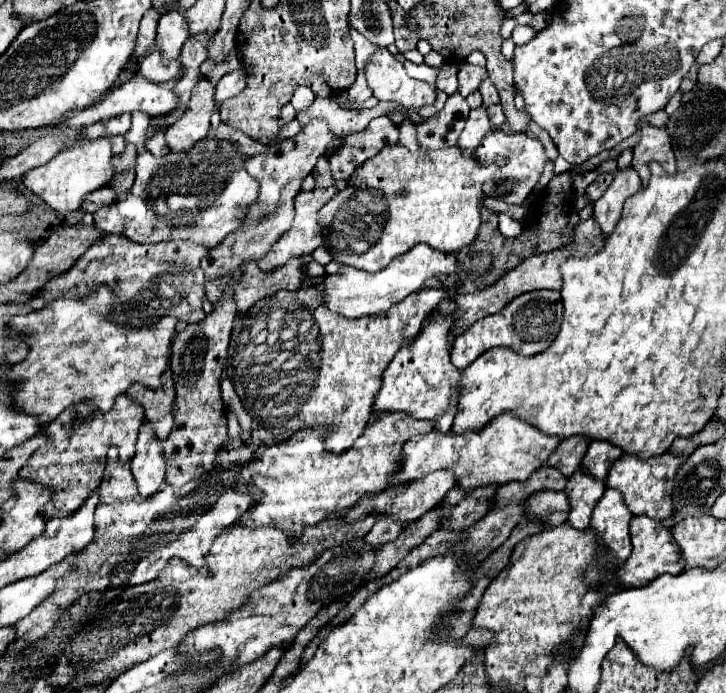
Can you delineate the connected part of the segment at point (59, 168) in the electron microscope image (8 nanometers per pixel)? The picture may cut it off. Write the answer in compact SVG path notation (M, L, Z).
M103 136L99 140L97 138L87 140L79 146L61 150L55 158L51 158L51 162L29 170L23 178L25 186L31 192L35 192L37 196L41 196L53 210L57 210L61 214L79 210L83 204L83 198L87 194L107 186L111 182L111 176L115 176L113 164L111 164L111 160L113 160L111 140L113 140L113 136Z

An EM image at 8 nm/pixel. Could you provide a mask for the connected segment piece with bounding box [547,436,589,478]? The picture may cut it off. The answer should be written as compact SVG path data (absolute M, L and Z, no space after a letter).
M583 436L565 438L559 444L559 448L549 456L547 464L559 468L569 478L581 466L581 460L587 452L587 446L589 446L589 438L583 438Z

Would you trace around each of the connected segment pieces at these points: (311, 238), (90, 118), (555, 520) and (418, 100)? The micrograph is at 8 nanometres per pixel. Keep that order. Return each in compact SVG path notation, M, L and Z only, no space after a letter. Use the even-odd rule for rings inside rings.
M323 188L311 192L299 192L295 198L295 220L287 234L271 246L271 250L257 262L261 270L273 270L285 264L291 256L303 256L323 244L323 228L319 226L319 210L329 202L333 194L325 194Z
M137 76L137 78L131 78L127 82L123 82L121 86L115 86L111 88L99 102L87 106L85 110L81 112L75 112L73 116L69 116L63 124L67 126L75 126L75 128L81 128L81 126L87 126L91 122L99 122L99 120L107 120L107 118L113 118L113 116L119 116L119 114L125 114L125 112L135 112L135 110L141 110L149 116L161 116L161 114L167 114L171 112L175 106L177 106L179 98L173 90L165 90L163 86L143 78L143 76Z
M545 490L527 498L527 516L539 516L547 526L563 524L569 516L569 500L563 490Z
M379 48L365 66L367 84L377 100L393 100L413 110L435 102L437 92L431 84L411 78L403 64L387 48Z

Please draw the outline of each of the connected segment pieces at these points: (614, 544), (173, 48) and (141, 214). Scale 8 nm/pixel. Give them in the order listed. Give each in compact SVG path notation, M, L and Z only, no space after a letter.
M607 488L603 498L593 510L591 526L595 526L599 538L607 546L607 560L613 564L625 562L631 554L629 520L633 514L623 502L623 494L615 488Z
M169 10L167 14L161 16L159 26L157 26L155 48L161 50L167 60L179 58L181 46L187 38L189 38L189 26L187 26L187 20L181 12Z
M201 140L191 150L169 152L167 156L155 158L149 150L137 158L137 178L129 192L121 192L117 202L109 208L95 212L95 226L109 234L125 234L133 242L167 242L167 240L191 240L203 246L217 246L227 234L237 232L245 226L249 208L259 196L259 182L245 170L247 156L241 154L239 146L229 140Z

